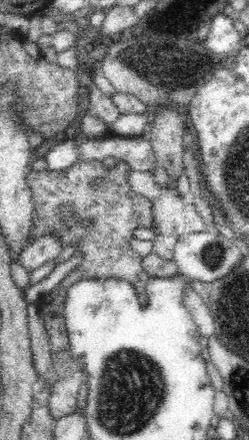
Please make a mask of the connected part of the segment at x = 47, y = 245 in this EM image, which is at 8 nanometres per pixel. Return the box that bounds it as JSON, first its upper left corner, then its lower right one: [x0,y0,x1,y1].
[20,234,63,274]

